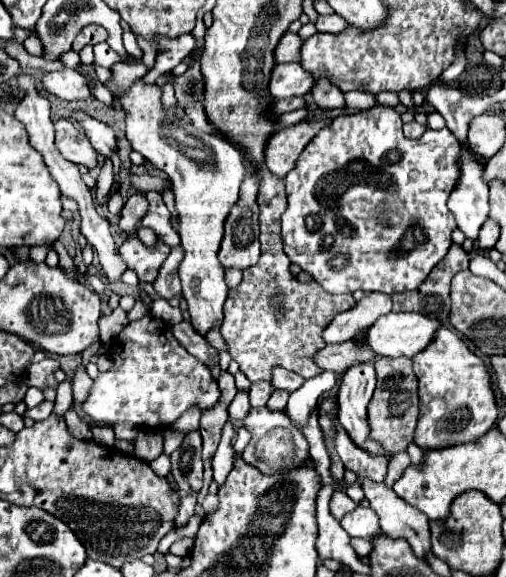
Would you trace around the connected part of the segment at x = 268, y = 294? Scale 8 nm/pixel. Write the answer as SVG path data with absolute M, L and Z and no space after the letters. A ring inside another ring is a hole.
M267 167L259 169L259 209L259 219L263 221L261 259L257 265L243 271L239 287L229 291L221 335L229 345L231 359L239 363L239 369L251 383L271 383L275 367L311 379L323 373L323 369L315 363L317 351L327 345L321 337L323 329L337 313L351 309L355 299L351 295L327 293L315 281L299 283L289 271L289 257L285 255L281 243L281 213L287 209L285 183Z

